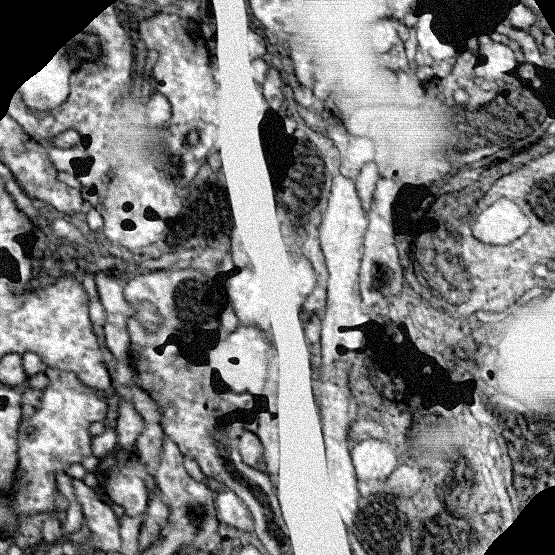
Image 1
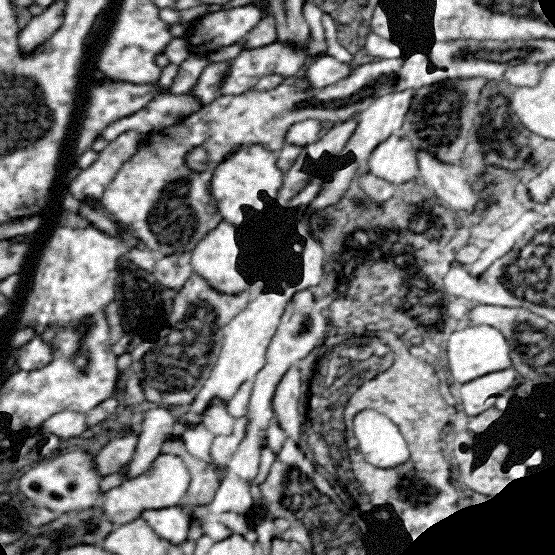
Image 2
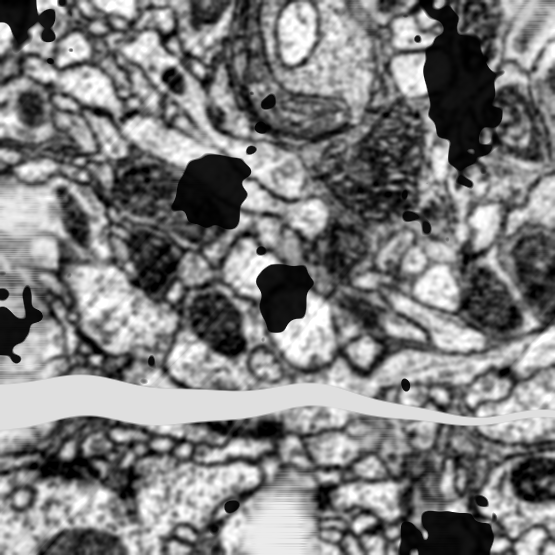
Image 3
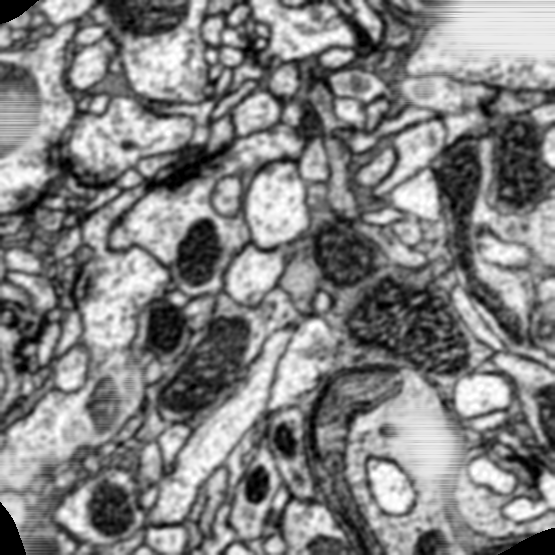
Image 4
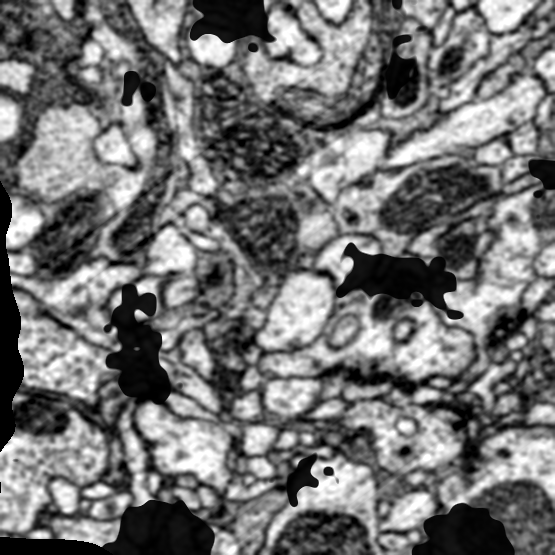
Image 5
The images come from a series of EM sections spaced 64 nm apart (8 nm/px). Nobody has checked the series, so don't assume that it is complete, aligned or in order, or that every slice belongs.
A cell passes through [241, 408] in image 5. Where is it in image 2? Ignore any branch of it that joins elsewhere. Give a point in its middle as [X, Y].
[264, 33]

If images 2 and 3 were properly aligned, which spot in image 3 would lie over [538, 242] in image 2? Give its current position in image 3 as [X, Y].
[526, 155]

